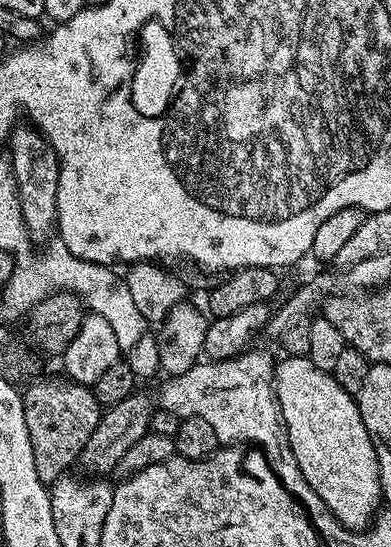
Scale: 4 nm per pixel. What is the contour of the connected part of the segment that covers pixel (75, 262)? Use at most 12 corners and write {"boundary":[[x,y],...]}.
{"boundary":[[61,241],[38,258],[47,300],[76,293],[109,323],[120,350],[147,334],[127,281]]}

